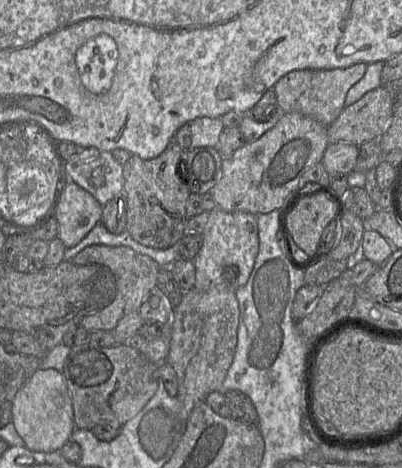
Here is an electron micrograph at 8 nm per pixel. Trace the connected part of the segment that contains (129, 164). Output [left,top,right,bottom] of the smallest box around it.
[123,139,191,249]

